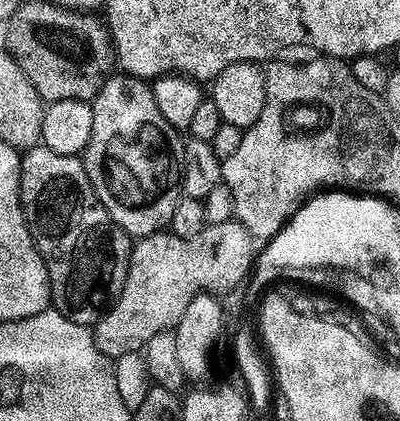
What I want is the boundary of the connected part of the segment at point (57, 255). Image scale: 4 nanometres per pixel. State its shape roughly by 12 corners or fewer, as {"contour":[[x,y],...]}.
{"contour":[[79,156],[19,161],[19,201],[51,304],[95,325],[132,237]]}

